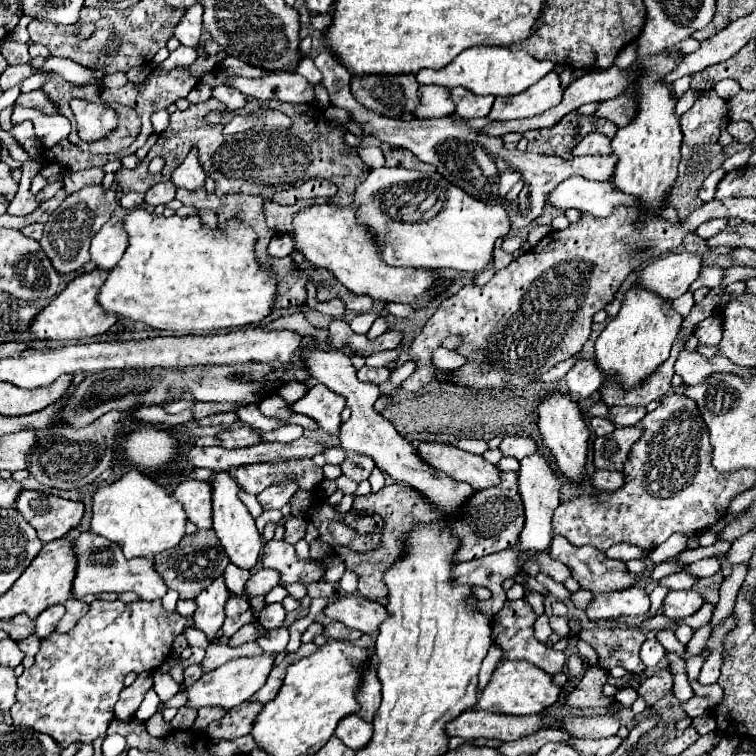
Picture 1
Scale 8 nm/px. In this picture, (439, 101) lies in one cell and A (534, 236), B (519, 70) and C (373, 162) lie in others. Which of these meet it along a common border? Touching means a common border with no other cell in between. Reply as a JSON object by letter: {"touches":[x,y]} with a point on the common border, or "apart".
{"A":"apart","B":{"touches":[435,84]},"C":"apart"}

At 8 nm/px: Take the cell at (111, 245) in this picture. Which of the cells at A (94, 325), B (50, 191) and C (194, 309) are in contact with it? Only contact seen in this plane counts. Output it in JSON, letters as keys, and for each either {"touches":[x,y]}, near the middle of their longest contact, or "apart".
{"A":{"touches":[102,269]},"B":"apart","C":{"touches":[126,245]}}

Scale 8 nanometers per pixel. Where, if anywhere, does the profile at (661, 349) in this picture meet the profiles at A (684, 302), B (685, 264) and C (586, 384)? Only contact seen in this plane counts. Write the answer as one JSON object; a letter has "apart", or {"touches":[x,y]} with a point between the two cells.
{"A":{"touches":[676,309]},"B":{"touches":[653,292]},"C":{"touches":[600,368]}}

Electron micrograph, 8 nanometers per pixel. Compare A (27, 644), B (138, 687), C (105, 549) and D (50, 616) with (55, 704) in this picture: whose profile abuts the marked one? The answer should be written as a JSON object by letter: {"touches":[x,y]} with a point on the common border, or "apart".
{"A":{"touches":[39,648]},"B":{"touches":[116,701]},"C":{"touches":[150,599]},"D":{"touches":[48,635]}}

